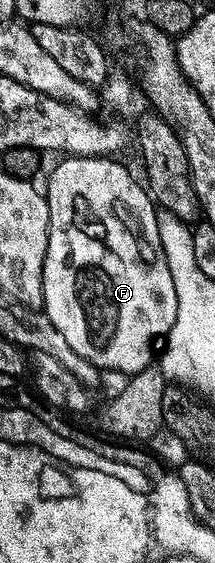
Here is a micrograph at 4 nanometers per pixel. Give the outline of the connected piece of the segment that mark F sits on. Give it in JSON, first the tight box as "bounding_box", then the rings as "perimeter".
{"bounding_box":[43,156,177,375],"perimeter":[[[66,156],[58,161],[61,162],[49,173],[49,189],[44,190],[45,199],[49,203],[49,238],[43,263],[43,295],[45,296],[43,312],[49,316],[51,323],[55,323],[55,327],[59,327],[63,339],[67,339],[67,347],[71,347],[71,351],[77,352],[78,355],[83,355],[83,359],[87,359],[98,369],[102,371],[110,369],[113,373],[125,373],[124,375],[137,374],[154,360],[153,340],[156,337],[164,338],[168,334],[177,314],[175,279],[171,279],[171,267],[167,267],[167,255],[163,255],[163,247],[159,239],[158,210],[146,186],[138,178],[137,182],[129,174],[128,167],[120,165],[120,160],[112,157]]]}

